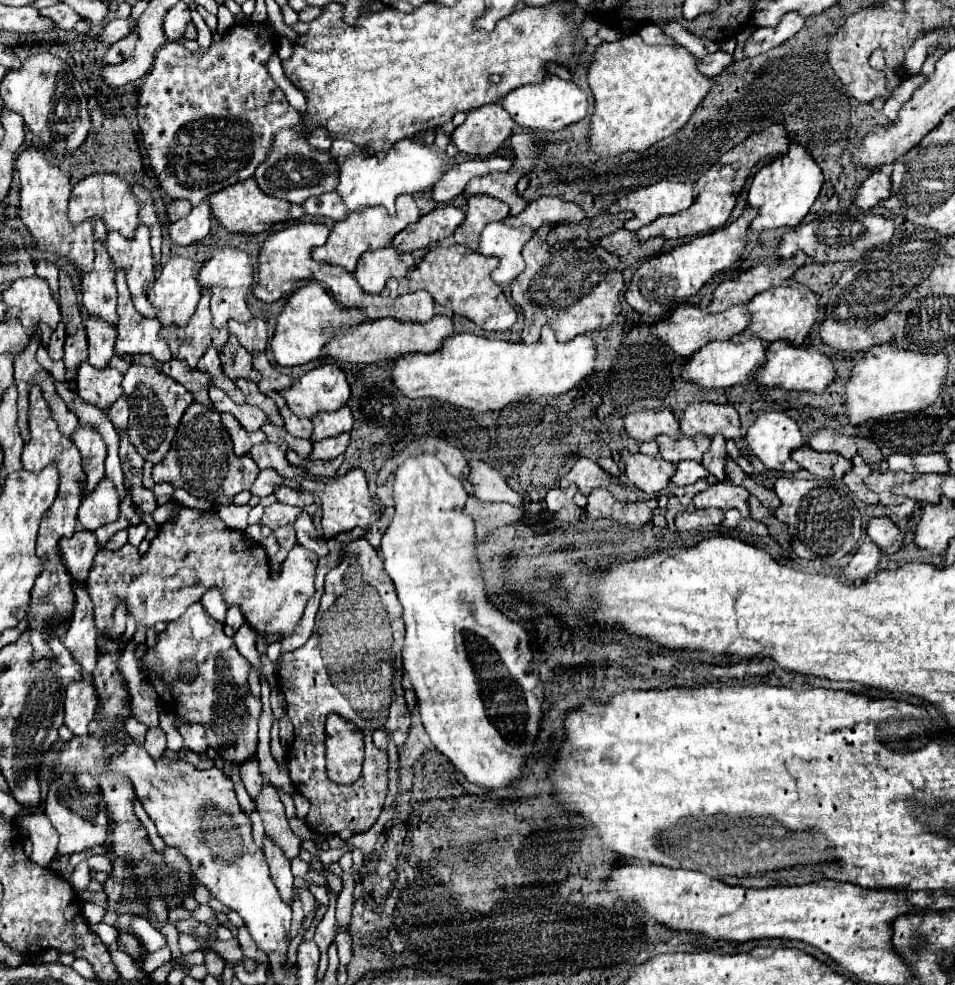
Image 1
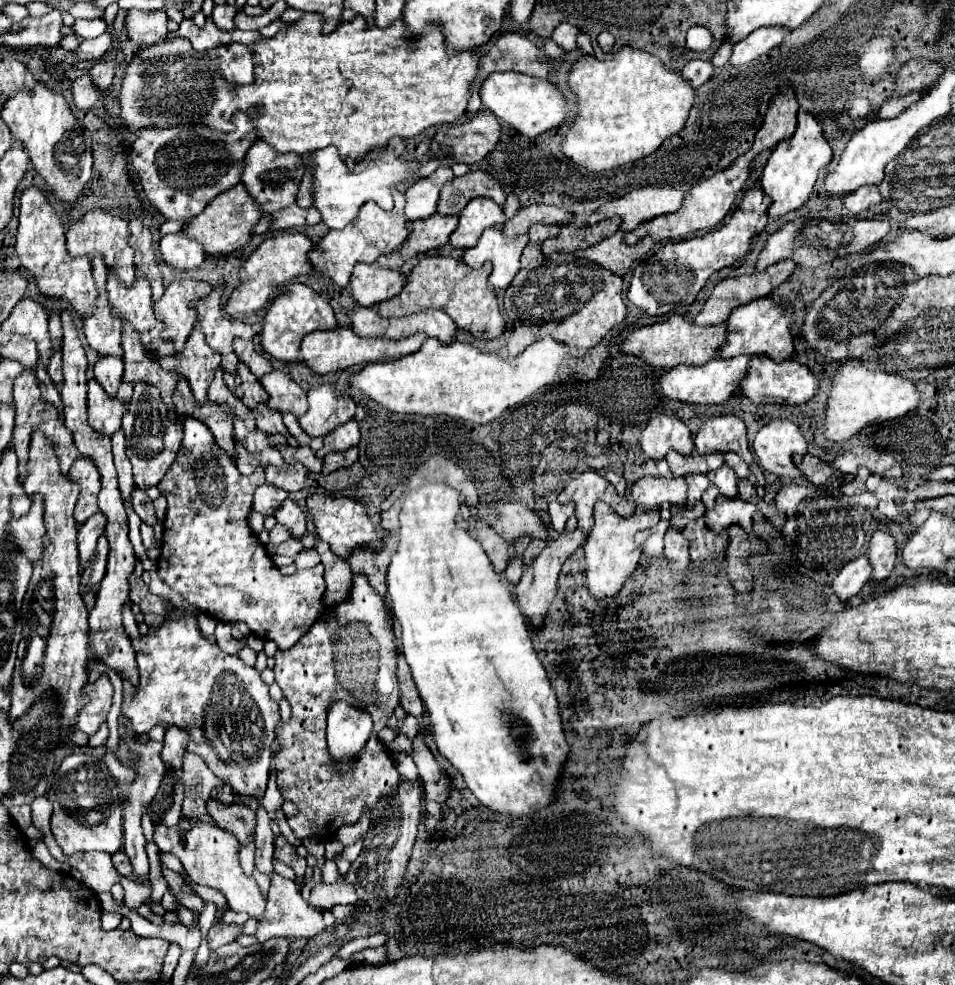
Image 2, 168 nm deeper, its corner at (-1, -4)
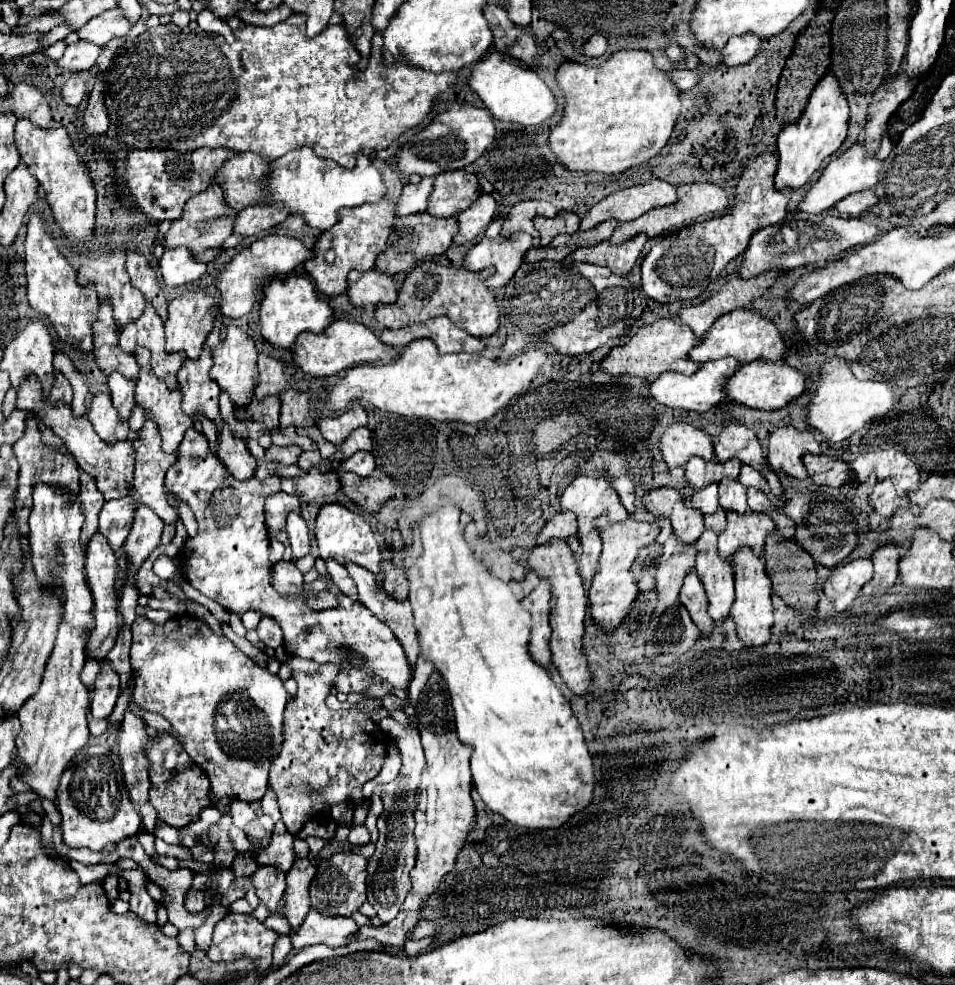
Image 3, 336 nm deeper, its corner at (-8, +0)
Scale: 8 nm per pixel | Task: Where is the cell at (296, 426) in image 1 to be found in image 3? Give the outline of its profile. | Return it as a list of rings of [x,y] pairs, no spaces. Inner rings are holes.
[[[297,427],[297,433],[299,435],[305,435],[305,437],[309,437],[309,439],[313,439],[315,443],[317,443],[317,447],[323,447],[327,441],[321,437],[321,433],[319,433],[319,429],[317,427]]]

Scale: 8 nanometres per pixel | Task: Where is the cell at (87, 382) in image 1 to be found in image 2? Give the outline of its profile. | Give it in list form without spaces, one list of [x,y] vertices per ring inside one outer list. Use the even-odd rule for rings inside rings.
[[[92,379],[88,381],[88,423],[94,431],[112,437],[120,429],[120,421],[126,413],[126,405],[120,399],[112,399]]]

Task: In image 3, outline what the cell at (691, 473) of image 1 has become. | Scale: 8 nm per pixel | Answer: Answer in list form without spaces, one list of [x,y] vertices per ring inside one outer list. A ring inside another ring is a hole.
[[[711,483],[711,487],[703,487],[703,491],[695,491],[689,499],[691,507],[699,509],[701,513],[715,513],[719,507],[717,499],[717,485]]]

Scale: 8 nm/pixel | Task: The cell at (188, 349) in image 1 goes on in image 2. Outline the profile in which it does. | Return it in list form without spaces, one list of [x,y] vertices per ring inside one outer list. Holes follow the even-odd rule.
[[[198,325],[188,337],[184,351],[160,359],[160,363],[160,367],[164,367],[166,371],[176,371],[190,383],[198,405],[208,403],[208,383],[214,379],[214,371],[220,367],[220,355],[216,355],[216,351],[212,351],[212,347],[204,343],[204,335]]]

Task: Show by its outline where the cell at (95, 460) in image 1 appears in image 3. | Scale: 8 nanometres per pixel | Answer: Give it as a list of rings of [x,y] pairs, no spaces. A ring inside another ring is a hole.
[[[81,471],[81,503],[83,503],[83,513],[85,513],[85,523],[81,529],[81,543],[83,547],[87,545],[87,541],[93,537],[93,533],[97,531],[97,517],[99,511],[105,503],[103,493],[95,487],[95,479],[91,479],[91,475],[87,475],[85,471]]]

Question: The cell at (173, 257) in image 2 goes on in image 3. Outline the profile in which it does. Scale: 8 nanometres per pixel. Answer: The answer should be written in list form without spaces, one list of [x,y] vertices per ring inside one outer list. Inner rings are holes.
[[[187,247],[179,249],[167,249],[159,263],[163,281],[171,287],[185,285],[189,281],[199,279],[205,273],[205,263],[199,263],[197,259],[191,259],[191,251]]]

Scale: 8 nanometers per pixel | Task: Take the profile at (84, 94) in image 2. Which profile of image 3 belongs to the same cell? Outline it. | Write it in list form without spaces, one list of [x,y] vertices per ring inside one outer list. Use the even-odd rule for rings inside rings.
[[[71,77],[65,85],[63,85],[63,99],[69,105],[79,105],[83,101],[87,93],[87,85],[83,81],[77,81],[77,77]]]

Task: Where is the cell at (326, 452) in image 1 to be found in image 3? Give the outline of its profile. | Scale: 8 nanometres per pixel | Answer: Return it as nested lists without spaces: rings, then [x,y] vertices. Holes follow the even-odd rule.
[[[357,451],[339,465],[339,471],[353,471],[361,477],[367,477],[373,469],[375,469],[375,459],[369,451]]]

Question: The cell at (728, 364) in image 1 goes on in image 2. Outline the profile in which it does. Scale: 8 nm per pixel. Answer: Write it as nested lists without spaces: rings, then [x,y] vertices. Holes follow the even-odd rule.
[[[748,355],[732,357],[732,359],[712,359],[700,367],[674,367],[660,377],[662,393],[672,401],[692,403],[692,405],[718,405],[724,403],[740,385],[748,369]]]

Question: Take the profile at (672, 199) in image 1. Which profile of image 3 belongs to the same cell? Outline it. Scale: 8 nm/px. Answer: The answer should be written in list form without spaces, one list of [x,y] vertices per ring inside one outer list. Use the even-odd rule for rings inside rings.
[[[649,181],[623,191],[617,191],[597,205],[581,221],[581,229],[591,229],[601,221],[615,217],[617,221],[633,221],[651,209],[659,209],[677,201],[677,187],[667,181]]]

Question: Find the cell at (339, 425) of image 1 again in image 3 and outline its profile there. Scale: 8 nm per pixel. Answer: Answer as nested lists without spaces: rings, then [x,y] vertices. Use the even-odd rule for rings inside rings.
[[[359,427],[359,429],[355,429],[343,443],[341,443],[341,447],[335,451],[335,459],[337,461],[343,461],[343,459],[347,459],[347,457],[351,457],[355,451],[371,451],[371,433],[369,433],[369,429],[367,427]]]

